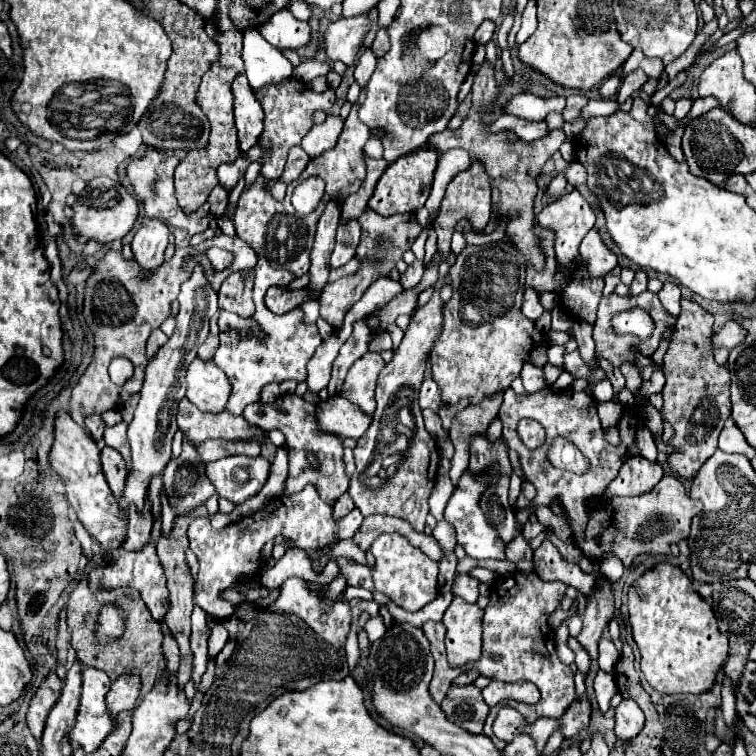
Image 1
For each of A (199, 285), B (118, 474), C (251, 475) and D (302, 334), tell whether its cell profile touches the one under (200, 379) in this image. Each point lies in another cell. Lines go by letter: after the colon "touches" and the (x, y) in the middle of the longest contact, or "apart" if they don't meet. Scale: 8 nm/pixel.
A: touches (185, 378)
B: apart
C: apart
D: touches (229, 381)

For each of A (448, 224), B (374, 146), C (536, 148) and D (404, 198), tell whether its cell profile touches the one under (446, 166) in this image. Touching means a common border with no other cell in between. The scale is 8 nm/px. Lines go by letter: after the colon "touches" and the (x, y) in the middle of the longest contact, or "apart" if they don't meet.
A: touches (446, 187)
B: apart
C: touches (458, 147)
D: touches (432, 179)

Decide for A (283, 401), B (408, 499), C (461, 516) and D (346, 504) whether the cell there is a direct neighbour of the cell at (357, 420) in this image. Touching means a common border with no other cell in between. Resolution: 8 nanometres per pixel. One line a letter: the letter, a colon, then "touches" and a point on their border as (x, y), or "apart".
A: touches (323, 427)
B: touches (368, 427)
C: apart
D: apart

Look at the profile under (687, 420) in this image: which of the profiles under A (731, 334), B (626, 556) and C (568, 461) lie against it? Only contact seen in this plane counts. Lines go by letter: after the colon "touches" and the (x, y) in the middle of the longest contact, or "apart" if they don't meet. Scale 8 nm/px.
A: touches (711, 340)
B: touches (678, 475)
C: apart

